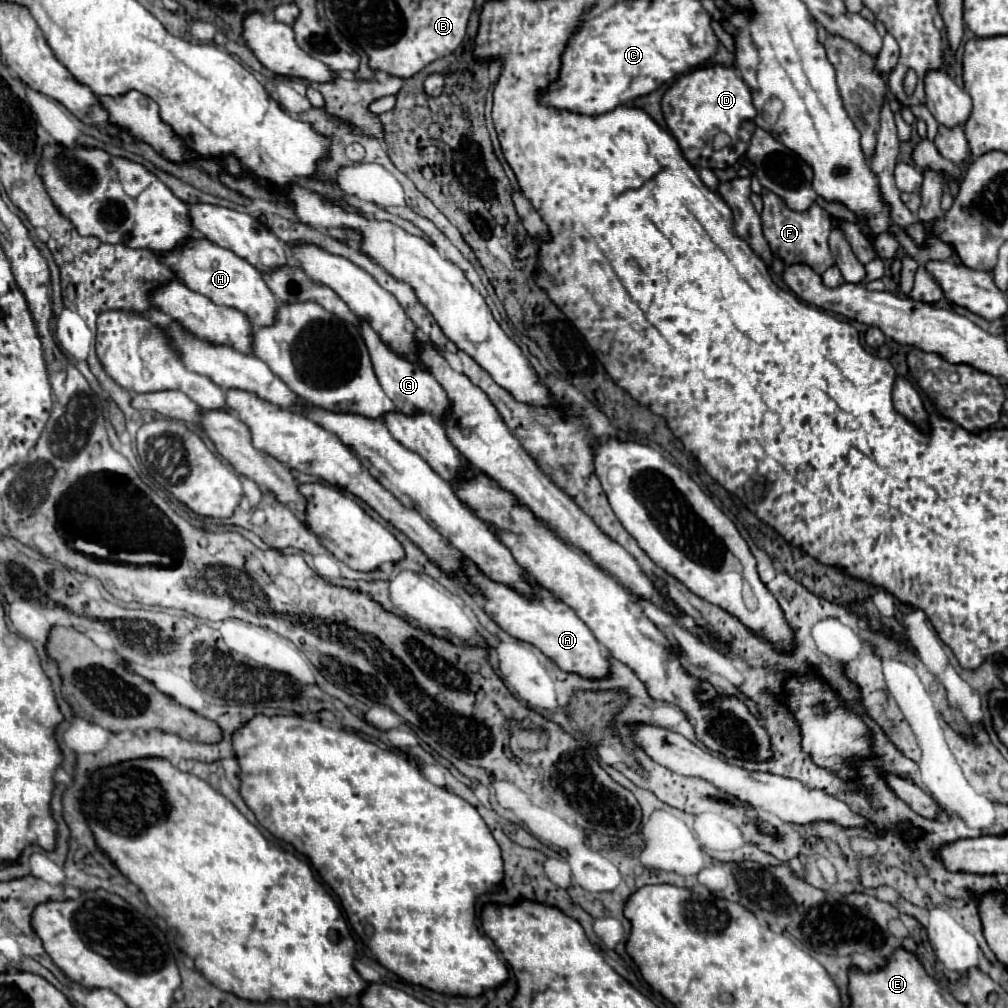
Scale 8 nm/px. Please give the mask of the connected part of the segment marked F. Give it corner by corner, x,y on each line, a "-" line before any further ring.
763,188
761,198
763,198
763,212
761,212
763,234
777,258
781,258
787,266
803,262
809,268
813,268
817,274
823,274
823,270
827,270
835,264
835,260
831,258
829,246
827,246
827,238
829,238
829,230
831,230
831,216
825,210
821,214
819,204
813,204
805,212
795,212
795,210
787,208
787,204
771,190

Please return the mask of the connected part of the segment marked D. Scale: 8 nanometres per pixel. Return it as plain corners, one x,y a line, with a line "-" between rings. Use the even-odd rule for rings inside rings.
705,66
679,76
673,82
673,86
665,92
661,100
661,110
669,132
673,134
673,138
681,148
683,158
693,168
699,166
709,170
713,168
725,170
745,154
755,130
755,116
757,116
747,84
737,76
735,68
725,66
-
717,132
729,134
731,146
713,152
711,144

